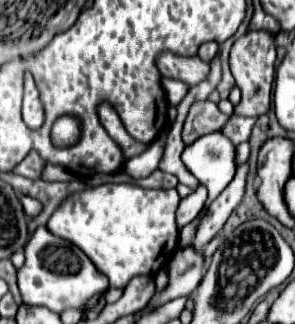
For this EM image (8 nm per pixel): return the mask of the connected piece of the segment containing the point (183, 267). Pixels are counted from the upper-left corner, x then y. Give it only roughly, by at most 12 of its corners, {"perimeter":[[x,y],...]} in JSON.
{"perimeter":[[178,248],[168,264],[168,286],[146,308],[190,296],[200,284],[202,256]]}

